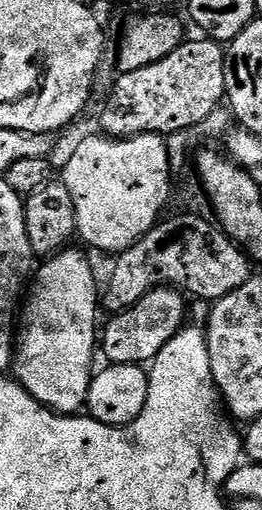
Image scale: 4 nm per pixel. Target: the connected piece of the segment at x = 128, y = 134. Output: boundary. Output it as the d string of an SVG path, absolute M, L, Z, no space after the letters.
M200 40L204 42L185 41L174 52L170 52L170 56L166 56L162 60L158 60L154 64L150 64L146 68L138 68L138 72L130 72L129 74L120 74L117 77L116 87L112 90L112 95L108 98L108 103L104 106L104 111L100 114L100 126L105 135L109 138L133 138L139 134L158 134L161 136L169 136L168 134L176 134L179 130L188 130L191 126L203 127L207 123L210 112L214 112L226 98L226 72L228 71L228 63L226 61L226 50L221 43L211 40Z

